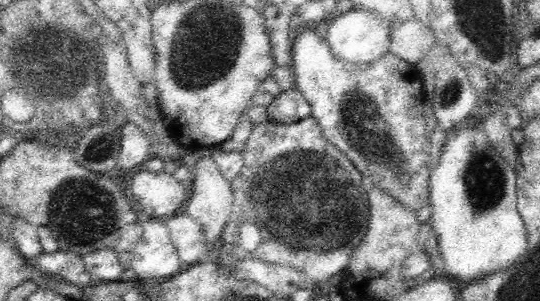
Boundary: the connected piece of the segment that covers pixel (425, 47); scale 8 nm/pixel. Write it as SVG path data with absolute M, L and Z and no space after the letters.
M412 18L409 21L390 23L390 44L388 51L407 63L415 64L435 45L434 33L428 25Z

